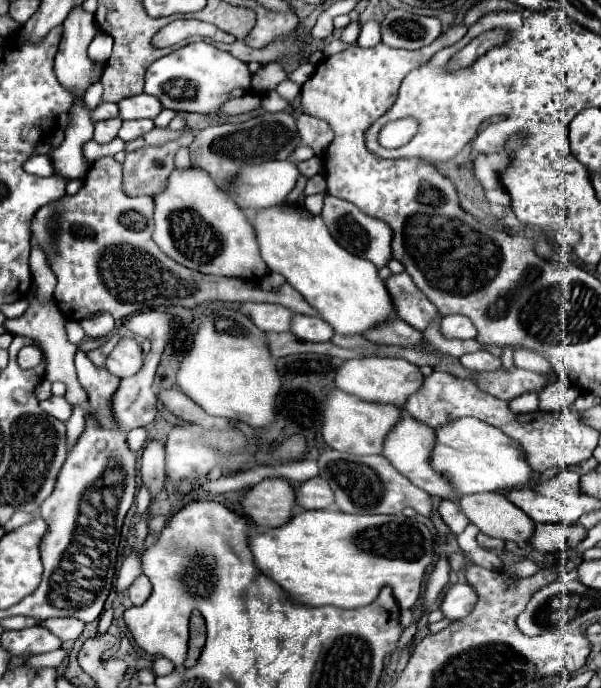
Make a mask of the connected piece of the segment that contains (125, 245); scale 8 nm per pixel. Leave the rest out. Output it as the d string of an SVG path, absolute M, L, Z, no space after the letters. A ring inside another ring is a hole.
M114 157L98 159L90 167L84 187L76 195L66 197L66 201L54 201L36 211L32 219L32 239L44 249L50 245L56 249L48 259L58 279L54 301L68 321L80 321L100 311L108 311L114 319L124 319L136 311L158 305L196 307L206 301L266 301L290 307L294 313L318 315L318 311L288 283L274 291L262 291L250 287L242 279L206 277L188 267L180 267L180 263L174 263L174 259L152 241L152 213L152 197L128 197L122 191L122 165ZM50 215L58 215L58 239L52 239L46 229Z

